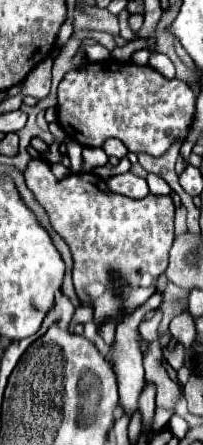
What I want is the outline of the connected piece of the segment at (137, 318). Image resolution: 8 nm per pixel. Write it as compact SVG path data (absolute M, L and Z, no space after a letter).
M163 292L153 294L143 306L139 307L133 316L127 320L127 324L117 324L115 332L115 344L109 352L111 362L115 364L115 374L117 374L117 384L119 384L119 404L127 416L133 416L139 410L139 396L145 388L145 378L143 378L143 354L139 350L139 325L149 310L157 310L163 302Z

